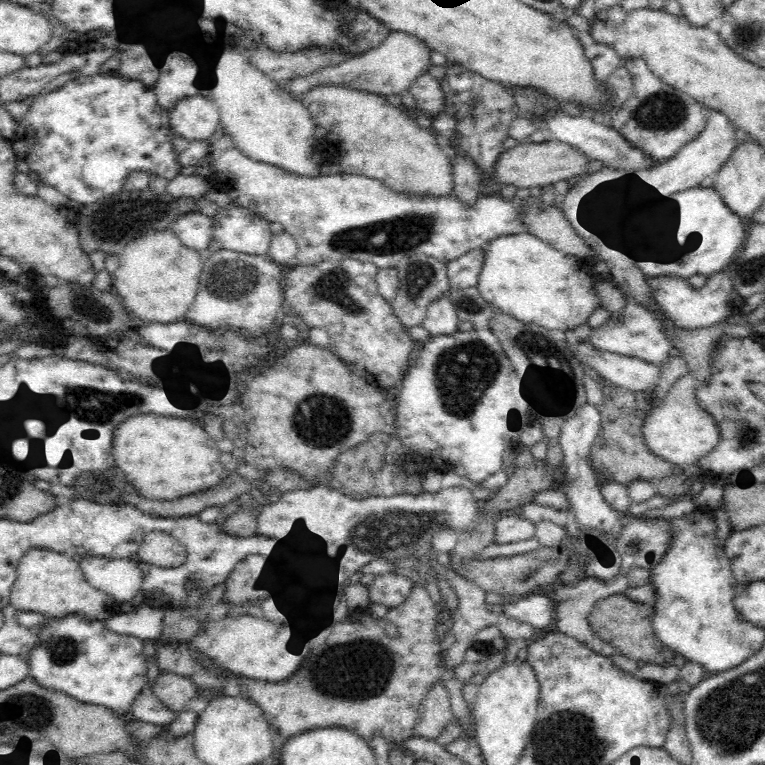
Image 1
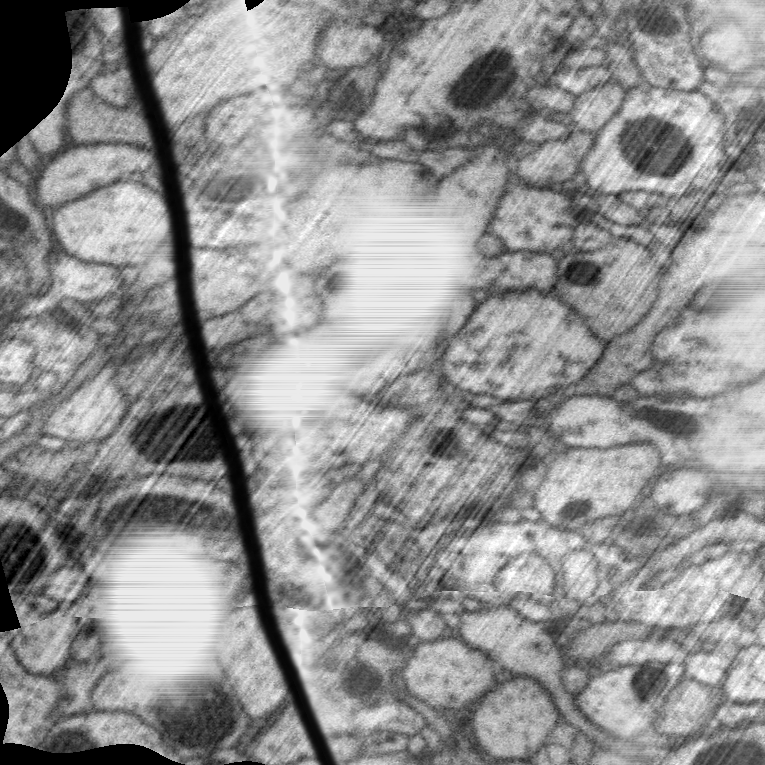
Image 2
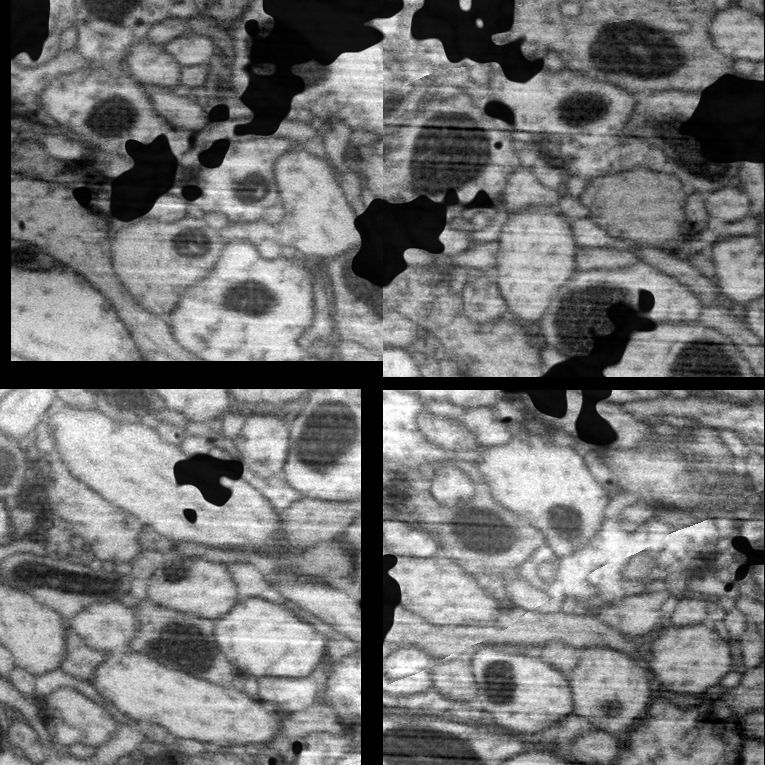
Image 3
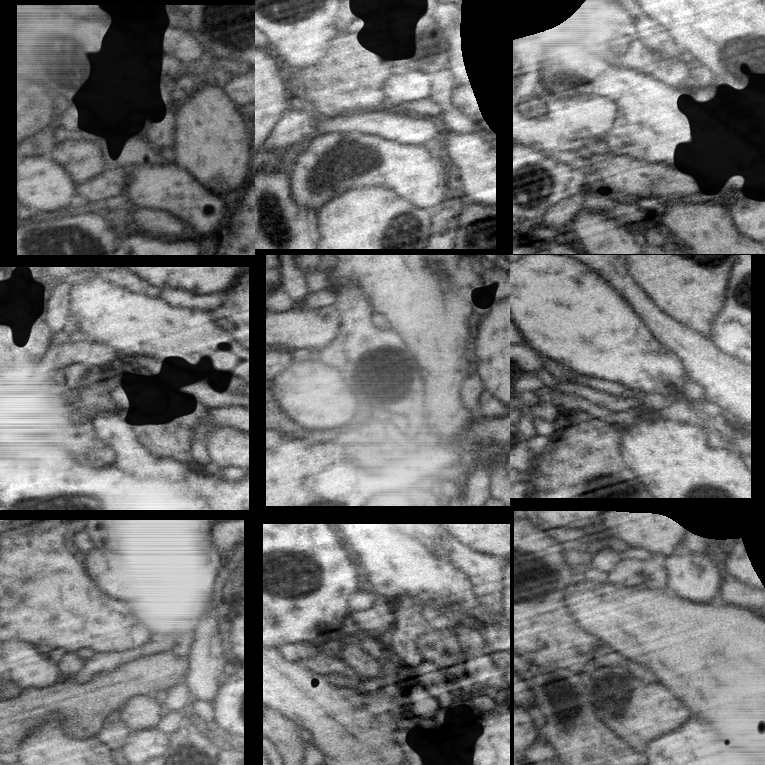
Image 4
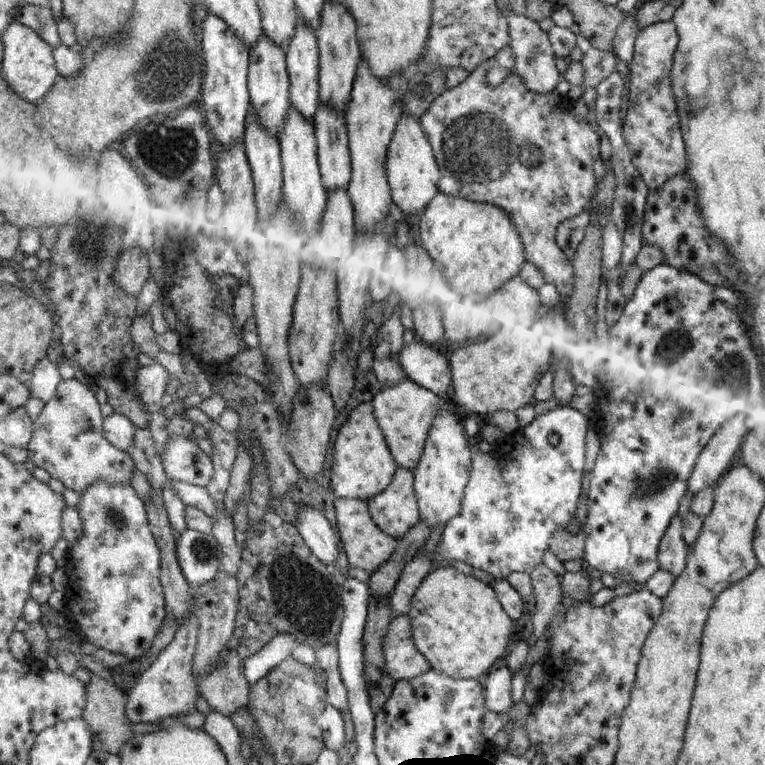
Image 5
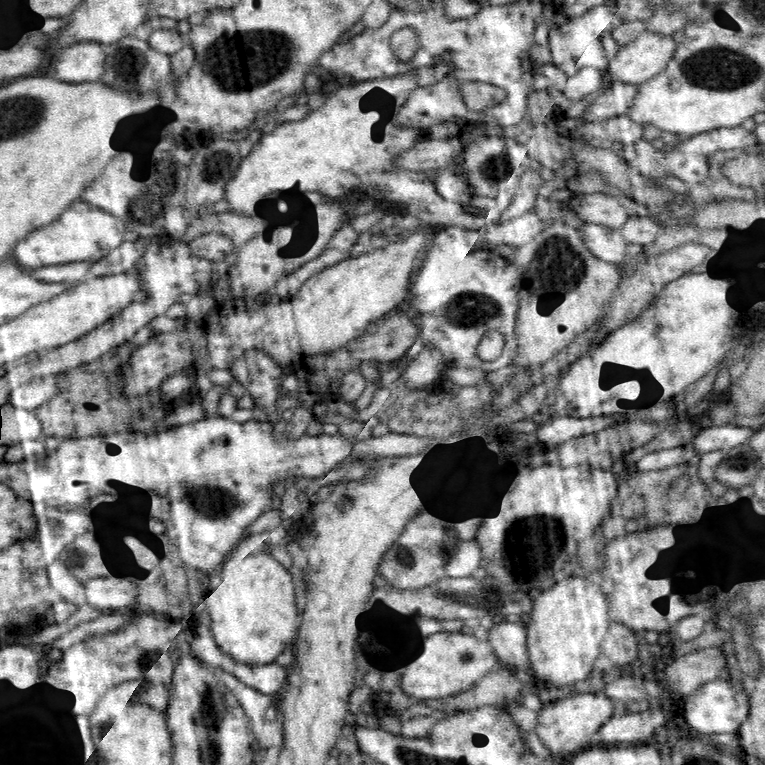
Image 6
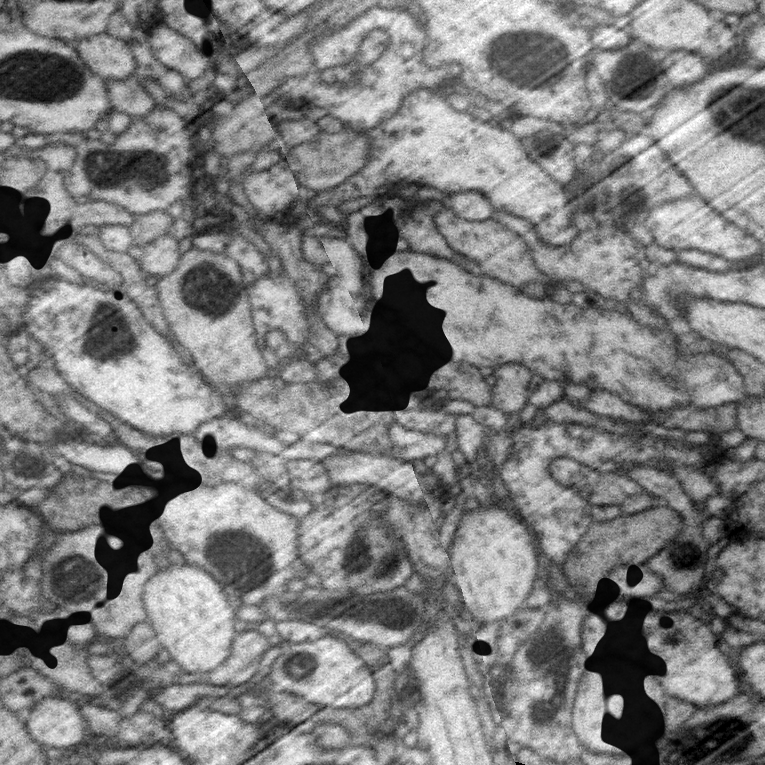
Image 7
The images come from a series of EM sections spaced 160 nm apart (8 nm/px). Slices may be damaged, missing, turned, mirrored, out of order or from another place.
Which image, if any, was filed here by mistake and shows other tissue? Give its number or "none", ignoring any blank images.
5

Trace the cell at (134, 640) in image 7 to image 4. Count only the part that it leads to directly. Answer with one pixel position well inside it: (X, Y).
(160, 128)

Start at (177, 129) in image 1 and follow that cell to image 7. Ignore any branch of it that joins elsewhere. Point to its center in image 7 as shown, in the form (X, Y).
(107, 56)

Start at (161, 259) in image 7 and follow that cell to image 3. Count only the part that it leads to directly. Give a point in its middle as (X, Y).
(167, 208)

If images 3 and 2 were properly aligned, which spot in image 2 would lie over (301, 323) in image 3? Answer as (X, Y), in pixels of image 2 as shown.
(458, 352)

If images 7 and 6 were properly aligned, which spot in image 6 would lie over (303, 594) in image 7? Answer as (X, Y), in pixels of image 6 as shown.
(461, 587)

